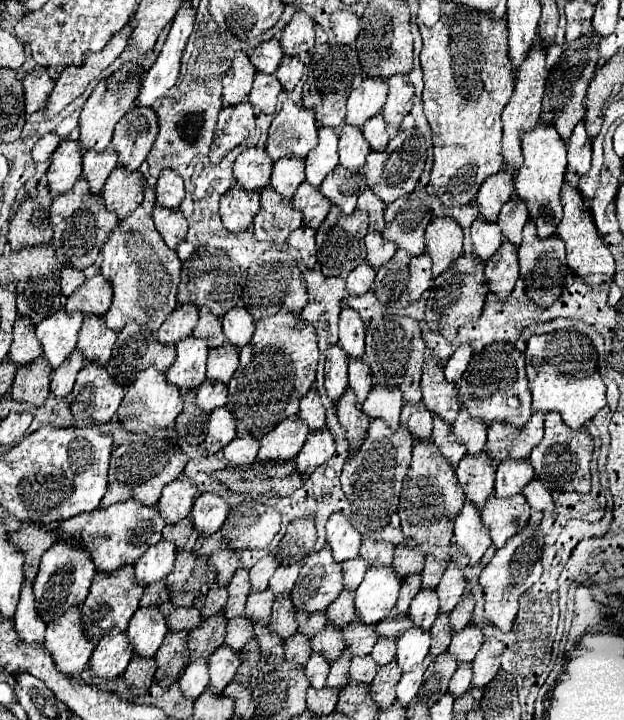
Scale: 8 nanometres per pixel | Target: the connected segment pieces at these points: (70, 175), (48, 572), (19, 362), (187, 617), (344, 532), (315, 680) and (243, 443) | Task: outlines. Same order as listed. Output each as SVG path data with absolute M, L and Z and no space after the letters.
M64 139L60 147L54 151L52 163L46 173L52 197L68 193L74 187L74 183L80 179L80 159L82 159L80 145L72 139Z
M54 543L42 555L40 569L38 569L38 575L32 585L40 619L44 623L50 623L50 621L58 619L70 607L82 605L82 601L88 595L88 587L90 587L94 575L96 575L96 571L92 567L92 559L88 559L88 555L84 555L84 551L76 551L76 547L68 547L68 543Z
M18 317L14 323L14 341L8 353L8 361L14 363L16 367L26 367L32 361L36 361L42 355L40 343L36 343L34 335L34 325L30 319Z
M168 601L160 605L160 611L166 619L168 631L192 631L196 625L202 623L200 611L196 611L196 607L180 607L180 611L176 611L176 607L168 607Z
M334 513L326 523L326 543L332 551L334 561L344 563L348 559L358 557L362 537L344 515Z
M310 655L308 663L304 667L304 675L308 677L310 687L314 687L314 689L322 689L324 687L328 671L330 671L330 665L322 655Z
M248 435L236 437L232 443L228 443L228 447L224 447L224 459L230 461L232 469L246 469L250 463L254 463L258 447L260 443L256 439L248 439Z

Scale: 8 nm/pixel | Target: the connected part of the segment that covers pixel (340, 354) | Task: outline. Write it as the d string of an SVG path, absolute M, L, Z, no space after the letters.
M330 347L326 351L324 387L332 403L338 403L340 395L348 389L348 359L344 359L344 351L340 351L340 347Z

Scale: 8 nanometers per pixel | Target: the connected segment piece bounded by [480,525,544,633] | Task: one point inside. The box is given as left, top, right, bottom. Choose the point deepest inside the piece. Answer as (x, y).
(514, 569)

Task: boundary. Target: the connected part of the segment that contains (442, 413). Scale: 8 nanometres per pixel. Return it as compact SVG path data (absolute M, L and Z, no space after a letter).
M430 355L424 363L420 389L422 389L424 407L434 417L440 417L446 425L452 427L452 423L460 411L460 403L458 403L458 395L454 391L454 385L446 383L442 367L438 365L434 355Z

